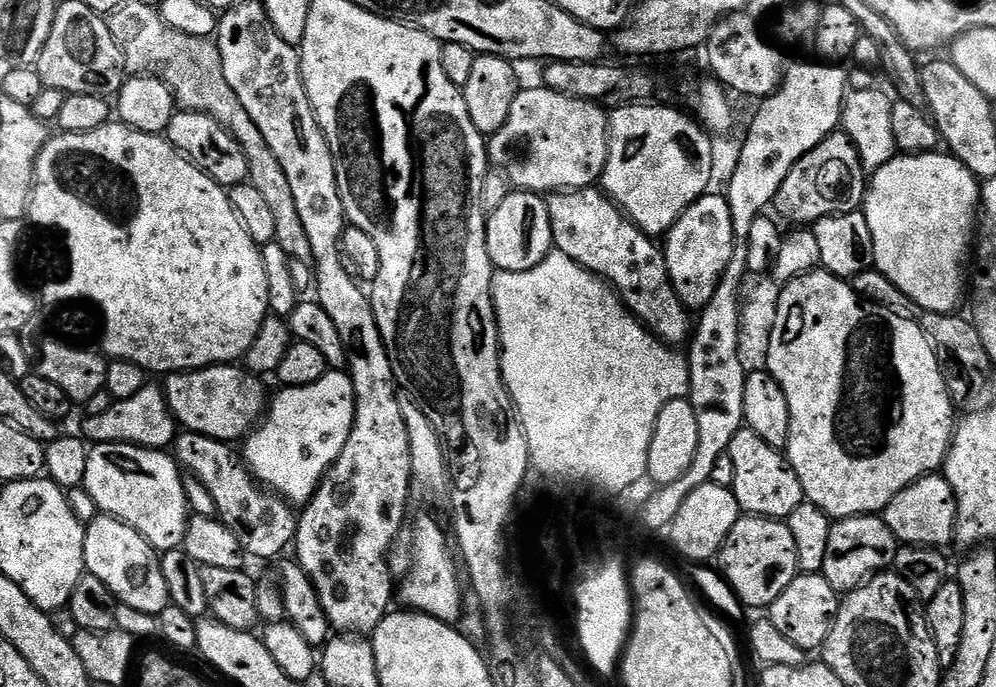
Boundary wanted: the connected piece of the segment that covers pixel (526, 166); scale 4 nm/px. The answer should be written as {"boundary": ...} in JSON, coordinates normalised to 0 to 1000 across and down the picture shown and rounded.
{"boundary":[[[545,125],[527,127],[519,134],[508,183],[489,205],[490,236],[510,262],[515,275],[539,282],[573,279],[576,274],[593,274],[605,258],[610,229],[611,164],[600,151],[560,137]]]}

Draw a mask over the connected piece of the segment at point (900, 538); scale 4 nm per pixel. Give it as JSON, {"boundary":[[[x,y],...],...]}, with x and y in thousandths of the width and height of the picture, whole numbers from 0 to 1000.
{"boundary":[[[937,690],[922,696],[914,707],[910,707],[910,713],[898,719],[896,729],[888,739],[886,755],[890,760],[890,766],[894,766],[898,783],[905,793],[917,798],[951,799],[951,792],[957,790],[960,779],[960,726],[958,725],[958,713],[947,690]]]}

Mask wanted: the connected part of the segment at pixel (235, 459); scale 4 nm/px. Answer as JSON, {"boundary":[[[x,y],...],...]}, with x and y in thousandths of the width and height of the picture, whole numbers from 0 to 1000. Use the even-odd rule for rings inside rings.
{"boundary":[[[182,627],[175,642],[175,664],[186,683],[215,725],[217,751],[231,771],[250,811],[273,815],[294,796],[297,785],[299,745],[283,722],[264,709],[260,699],[249,686],[244,668],[233,659],[234,648],[216,640],[198,629]]]}

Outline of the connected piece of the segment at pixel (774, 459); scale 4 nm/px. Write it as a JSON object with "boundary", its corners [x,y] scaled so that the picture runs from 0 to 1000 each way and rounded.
{"boundary":[[[750,620],[737,632],[737,643],[733,643],[729,659],[733,672],[737,672],[737,702],[735,716],[741,725],[744,747],[752,751],[768,751],[770,757],[790,758],[803,734],[808,732],[805,702],[801,702],[801,690],[797,690],[790,662],[777,649],[769,649],[757,626]]]}

